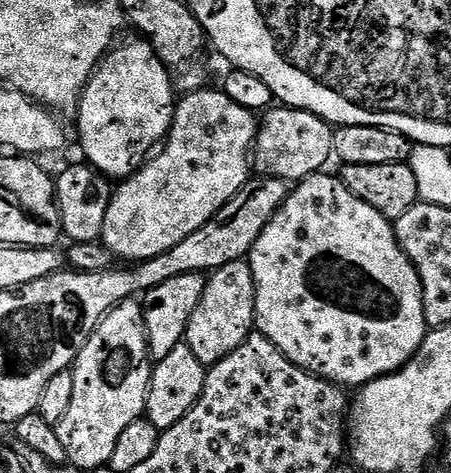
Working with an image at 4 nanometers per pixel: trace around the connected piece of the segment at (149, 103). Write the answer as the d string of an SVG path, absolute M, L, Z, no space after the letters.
M135 39L121 48L116 46L109 51L88 79L78 101L80 113L76 116L76 128L80 131L80 148L85 156L83 159L105 178L127 178L145 163L149 153L167 137L172 125L172 113L178 103L178 96L172 93L168 65L156 57L156 51L148 45L147 40Z

